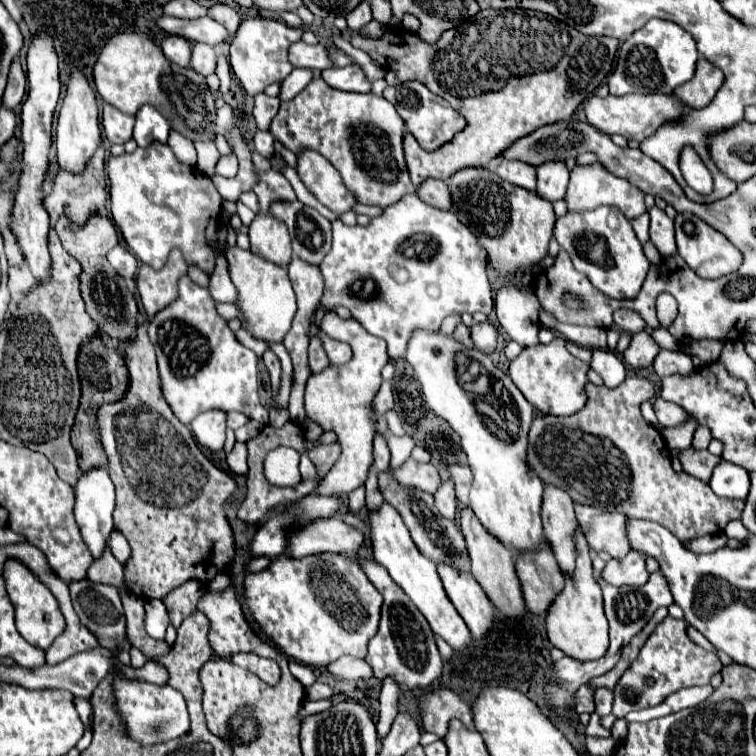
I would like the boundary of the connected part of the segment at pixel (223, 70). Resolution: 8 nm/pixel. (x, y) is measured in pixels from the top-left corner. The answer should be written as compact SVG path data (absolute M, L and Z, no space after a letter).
M222 53L218 55L216 75L218 75L218 79L220 79L220 91L222 91L222 93L228 93L228 89L230 89L230 67L228 67L228 61L226 61L226 57L224 57Z

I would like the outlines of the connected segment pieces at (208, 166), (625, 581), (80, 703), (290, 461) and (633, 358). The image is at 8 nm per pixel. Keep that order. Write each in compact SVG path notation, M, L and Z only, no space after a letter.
M198 143L198 145L196 145L196 151L198 151L196 169L198 169L200 173L204 173L206 177L212 177L212 175L214 175L214 165L216 165L216 161L220 159L218 149L214 147L214 143Z
M630 551L624 559L610 559L602 569L602 579L614 587L636 587L648 581L648 571L644 569L642 555Z
M75 697L74 699L75 708L80 716L80 719L86 727L90 726L90 717L93 713L92 705L89 700L81 697Z
M286 447L284 449L274 449L266 455L264 475L272 485L296 487L298 483L302 483L298 463L300 463L300 453L298 451L286 449Z
M640 331L632 337L630 347L622 355L624 355L624 361L632 369L646 369L652 365L652 359L656 359L658 351L660 351L660 347L656 345L656 341L648 333Z

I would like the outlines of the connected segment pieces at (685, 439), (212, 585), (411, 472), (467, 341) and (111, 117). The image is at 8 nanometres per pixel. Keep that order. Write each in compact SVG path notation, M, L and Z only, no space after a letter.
M688 421L686 425L682 425L682 427L674 427L674 429L666 429L666 431L662 431L662 435L664 435L664 439L666 439L666 443L668 443L668 447L670 449L688 449L690 447L690 443L692 443L692 433L694 433L694 427L698 427L696 425L696 421Z
M219 573L214 580L207 584L208 591L223 591L231 583L231 576L227 573Z
M408 459L400 469L392 473L406 487L418 487L428 493L434 493L440 487L438 469L432 463L416 463L414 459Z
M458 323L456 325L456 329L454 329L454 335L452 335L456 341L460 341L460 343L464 343L466 347L472 347L472 339L470 339L470 329L466 327L466 325L462 325L462 323Z
M104 103L104 115L102 115L102 125L104 125L104 133L106 139L114 145L114 143L126 143L128 139L132 139L132 129L134 129L134 117L132 115L124 115L122 111L118 111L116 107Z

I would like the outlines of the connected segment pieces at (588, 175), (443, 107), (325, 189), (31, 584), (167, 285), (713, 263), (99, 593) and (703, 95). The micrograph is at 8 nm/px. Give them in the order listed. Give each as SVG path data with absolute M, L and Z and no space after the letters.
M592 163L588 167L578 167L576 165L572 169L564 201L568 205L568 211L588 211L588 209L596 209L596 207L602 207L602 205L618 207L628 219L640 217L646 211L646 207L644 207L644 193L640 193L626 179L620 179L620 177L604 171L604 167L600 163Z
M406 81L406 83L398 83L396 87L386 87L384 97L390 103L394 103L398 115L406 123L406 129L416 137L420 147L424 147L426 151L434 151L442 143L452 141L452 137L466 127L466 119L458 111L454 111L444 99L434 95L426 85L418 81Z
M304 151L298 155L298 175L306 189L330 211L346 213L356 205L356 197L348 193L340 173L314 151Z
M6 559L4 563L4 573L2 573L4 581L6 581L6 591L10 595L10 601L16 609L16 627L20 631L20 635L42 649L48 649L52 645L52 641L64 631L64 617L60 611L60 605L56 601L56 597L52 595L52 591L18 559Z
M172 251L166 265L160 271L154 271L148 265L142 265L136 277L138 293L142 299L142 305L148 313L148 319L156 315L156 311L162 311L176 299L178 295L178 281L186 275L186 263L180 255L180 251Z
M690 213L676 215L674 225L676 225L678 253L696 275L700 275L704 279L716 279L716 277L724 277L728 273L738 271L738 267L742 263L742 255L722 233L718 233L716 229L712 229L702 219L698 219L696 215L690 215Z
M80 579L80 581L70 581L70 595L72 595L72 603L74 603L74 611L78 613L80 621L96 635L98 643L102 647L114 647L116 643L124 645L124 651L120 653L120 663L130 665L130 643L126 639L126 617L124 617L124 609L122 609L122 599L120 599L120 591L116 591L116 587L108 587L104 583L92 583L90 579Z
M700 57L698 65L696 65L694 77L688 83L676 87L674 95L686 107L702 109L702 107L706 107L714 99L714 95L720 89L722 81L724 81L722 71L718 67L714 67L712 63L708 63L704 57Z

